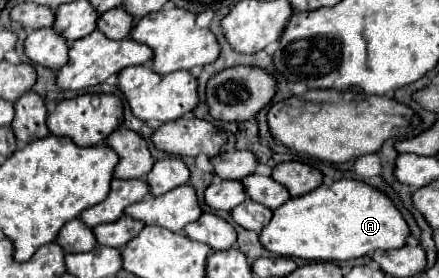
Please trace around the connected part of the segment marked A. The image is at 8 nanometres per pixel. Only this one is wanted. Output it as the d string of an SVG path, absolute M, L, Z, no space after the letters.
M341 178L331 186L319 186L309 194L291 198L273 210L271 222L261 230L261 244L277 254L303 260L353 260L375 250L391 250L407 244L409 226L393 200L367 182Z

